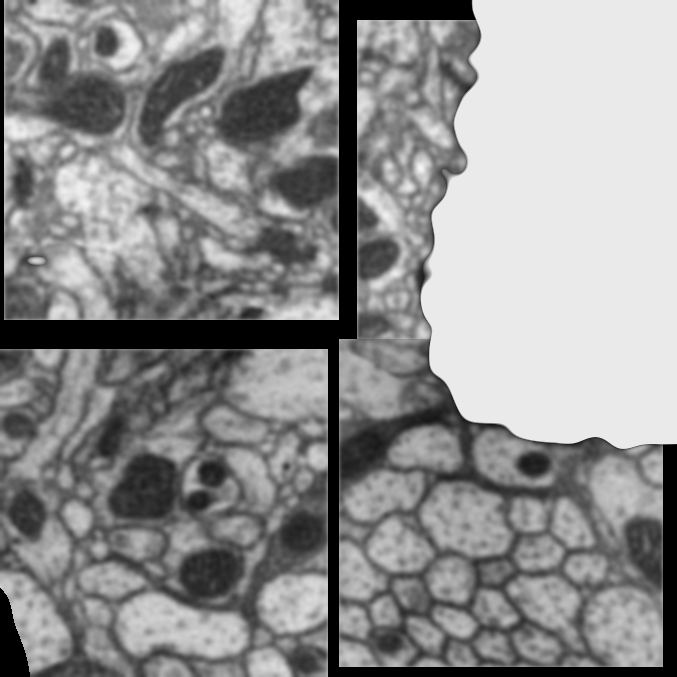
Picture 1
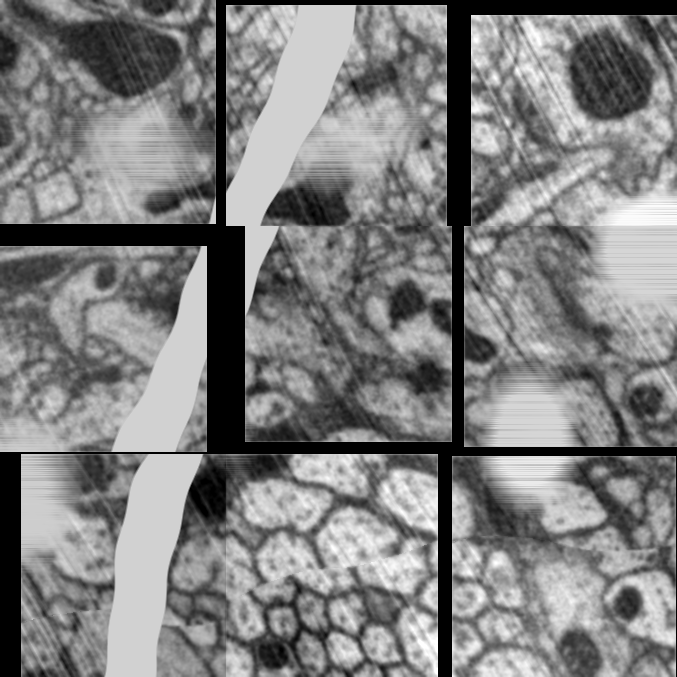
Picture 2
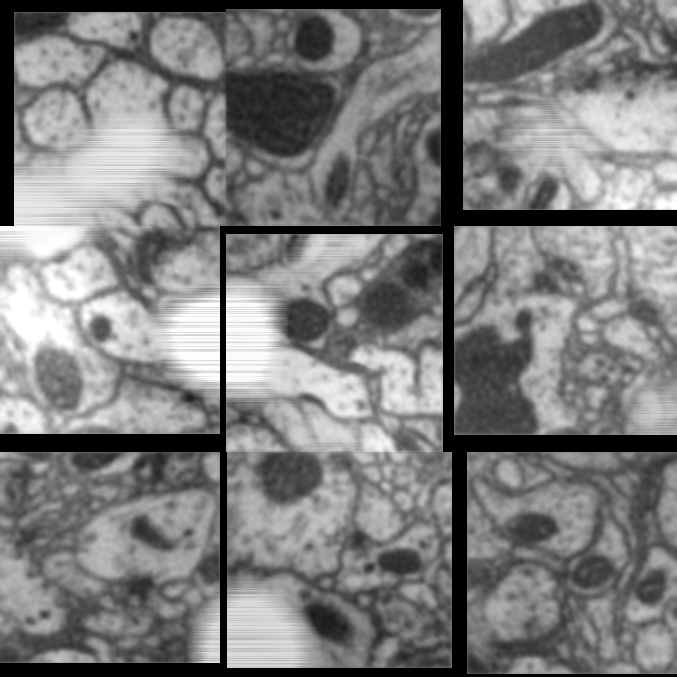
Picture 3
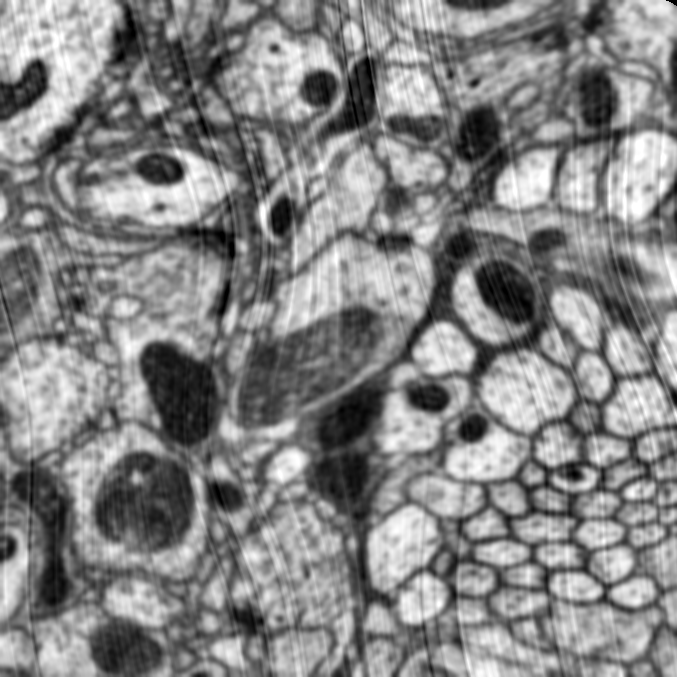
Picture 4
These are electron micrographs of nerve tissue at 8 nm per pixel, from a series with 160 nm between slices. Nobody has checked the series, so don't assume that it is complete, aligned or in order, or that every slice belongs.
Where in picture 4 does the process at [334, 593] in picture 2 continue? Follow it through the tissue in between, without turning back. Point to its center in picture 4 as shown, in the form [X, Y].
[486, 450]

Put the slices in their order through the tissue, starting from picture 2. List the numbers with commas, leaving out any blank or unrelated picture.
2, 3, 1, 4

